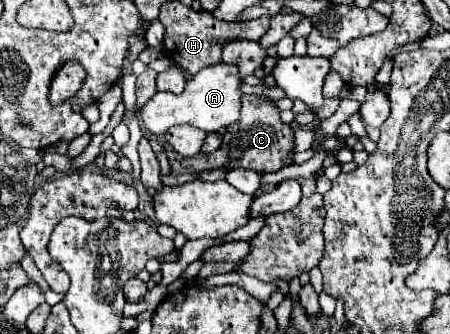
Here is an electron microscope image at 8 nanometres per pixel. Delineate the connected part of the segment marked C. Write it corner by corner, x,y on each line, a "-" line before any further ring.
244,96
242,98
242,116
240,122
228,126
222,138
222,146
210,154
196,154
192,158
184,158
172,150
172,172
202,172
214,168
248,168
256,172
276,172
286,164
292,164
290,148
294,144
294,136
288,124
280,120
280,108
276,108
270,100
262,96

